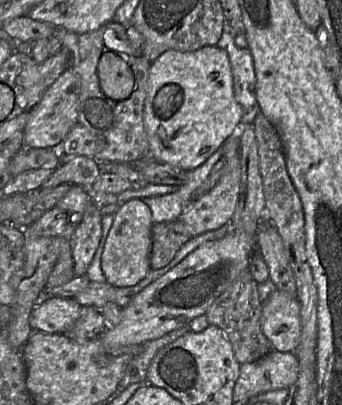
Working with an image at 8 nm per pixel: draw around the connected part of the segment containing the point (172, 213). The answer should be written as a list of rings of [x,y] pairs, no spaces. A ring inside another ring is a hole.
[[[223,146],[217,149],[202,165],[189,171],[185,182],[171,194],[142,199],[151,209],[154,223],[175,222],[196,200],[195,191],[208,178],[214,165],[223,156]]]

